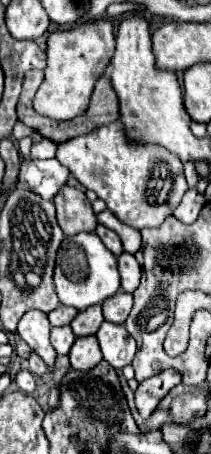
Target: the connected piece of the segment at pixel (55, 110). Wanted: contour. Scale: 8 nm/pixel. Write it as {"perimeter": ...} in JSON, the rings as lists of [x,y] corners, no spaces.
{"perimeter":[[[110,19],[84,21],[76,29],[58,29],[48,35],[48,65],[44,69],[44,81],[34,97],[34,109],[50,119],[66,121],[84,113],[90,105],[94,83],[108,67],[114,53],[114,23]]]}

